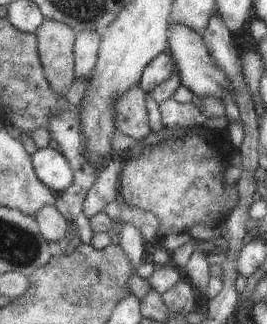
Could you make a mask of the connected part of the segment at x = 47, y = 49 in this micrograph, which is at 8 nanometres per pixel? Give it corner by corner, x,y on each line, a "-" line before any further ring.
45,19
35,32
44,77
55,96
67,94
76,80
73,52
76,33
53,19

